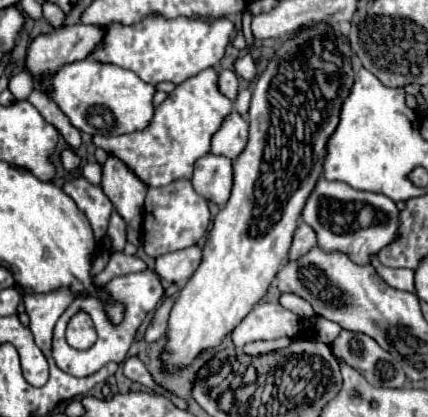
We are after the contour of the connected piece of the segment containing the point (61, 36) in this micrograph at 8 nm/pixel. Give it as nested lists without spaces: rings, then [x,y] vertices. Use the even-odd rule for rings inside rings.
[[[65,26],[61,30],[53,30],[51,34],[37,36],[27,52],[25,66],[31,70],[31,74],[57,70],[65,62],[77,62],[85,60],[103,46],[107,30],[103,26]]]

